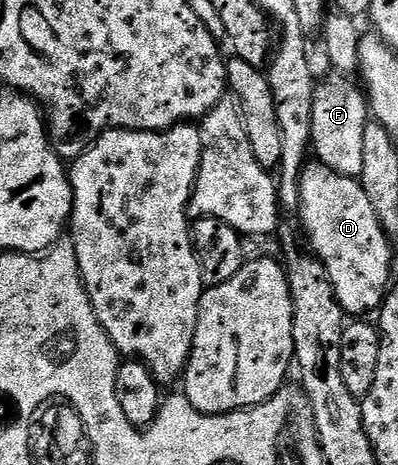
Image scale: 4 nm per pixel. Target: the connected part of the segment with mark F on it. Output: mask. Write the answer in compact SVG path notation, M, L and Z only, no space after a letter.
M340 73L332 74L336 75L329 79L321 78L316 84L310 147L319 162L325 163L338 174L358 177L362 173L362 141L370 125L368 100L365 92L348 80L351 78Z

